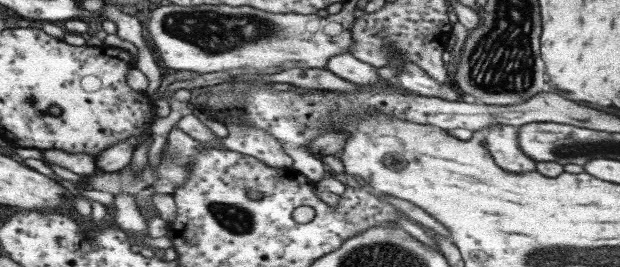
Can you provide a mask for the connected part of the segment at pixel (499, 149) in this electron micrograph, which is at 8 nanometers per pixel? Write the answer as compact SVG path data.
M491 125L487 127L486 136L487 149L494 162L512 174L524 174L536 170L536 163L528 154L520 150L518 144L518 127L507 125Z

